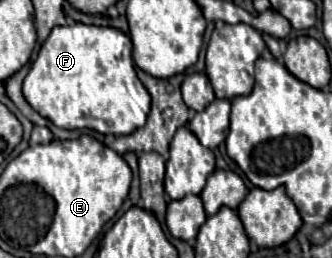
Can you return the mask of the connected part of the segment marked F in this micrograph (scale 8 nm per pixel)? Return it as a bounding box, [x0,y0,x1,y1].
[23,22,151,134]

